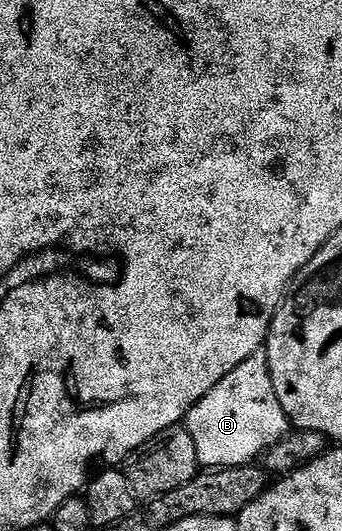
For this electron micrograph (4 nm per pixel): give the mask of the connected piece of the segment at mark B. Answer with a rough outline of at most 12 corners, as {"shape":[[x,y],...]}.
{"shape":[[265,352],[190,408],[206,471],[257,462],[291,432]]}

